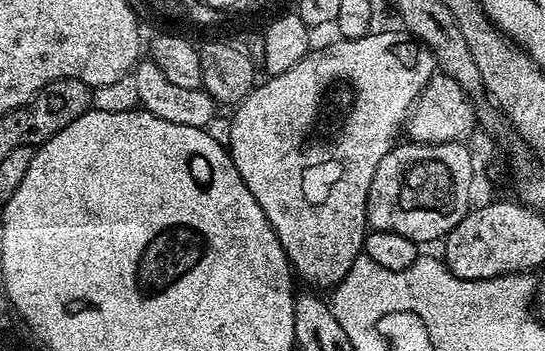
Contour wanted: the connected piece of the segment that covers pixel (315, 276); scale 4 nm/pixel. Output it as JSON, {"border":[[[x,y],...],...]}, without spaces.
{"border":[[[372,32],[366,34],[363,38],[348,38],[346,40],[338,40],[339,42],[331,42],[328,46],[318,48],[312,48],[308,50],[306,56],[301,60],[297,60],[297,64],[293,64],[293,68],[289,68],[289,72],[281,72],[277,76],[273,76],[272,79],[267,80],[255,87],[251,91],[251,95],[245,99],[244,102],[239,103],[234,107],[233,113],[235,114],[231,118],[231,142],[229,141],[229,153],[233,164],[237,168],[237,172],[241,176],[241,180],[245,180],[245,188],[249,188],[249,192],[253,192],[253,200],[257,200],[257,204],[261,204],[261,212],[265,212],[265,216],[269,220],[269,224],[273,228],[273,232],[277,232],[277,240],[281,240],[281,248],[286,252],[287,259],[291,262],[292,271],[300,279],[304,278],[308,282],[306,284],[311,288],[319,288],[315,286],[328,286],[328,288],[334,288],[342,282],[343,278],[349,272],[349,268],[353,268],[353,264],[363,254],[363,241],[367,238],[369,233],[369,227],[367,224],[367,201],[369,200],[369,188],[373,184],[373,175],[377,173],[377,164],[381,164],[381,160],[385,160],[385,156],[390,152],[392,148],[397,145],[397,139],[395,138],[399,134],[399,129],[408,125],[409,119],[416,109],[419,98],[423,95],[423,89],[428,86],[431,79],[435,77],[437,73],[437,67],[435,62],[435,55],[423,45],[420,41],[412,41],[411,50],[403,50],[402,42],[404,35],[399,34],[378,34],[378,32]]]}

